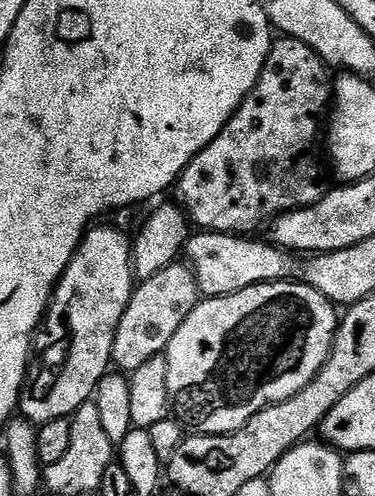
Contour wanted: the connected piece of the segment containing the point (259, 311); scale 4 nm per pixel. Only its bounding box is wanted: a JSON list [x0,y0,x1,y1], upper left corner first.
[164,282,339,436]

